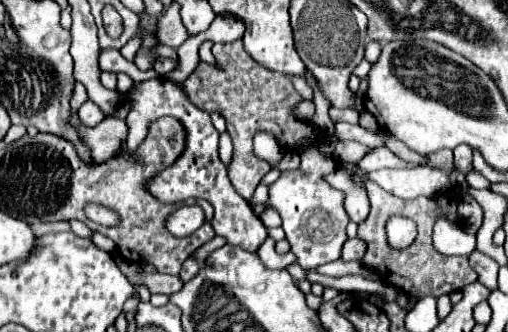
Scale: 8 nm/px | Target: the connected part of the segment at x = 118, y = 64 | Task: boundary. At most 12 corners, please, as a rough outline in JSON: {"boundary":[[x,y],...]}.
{"boundary":[[117,50],[99,54],[101,70],[129,74],[135,82],[155,78],[153,70],[137,70]]}

